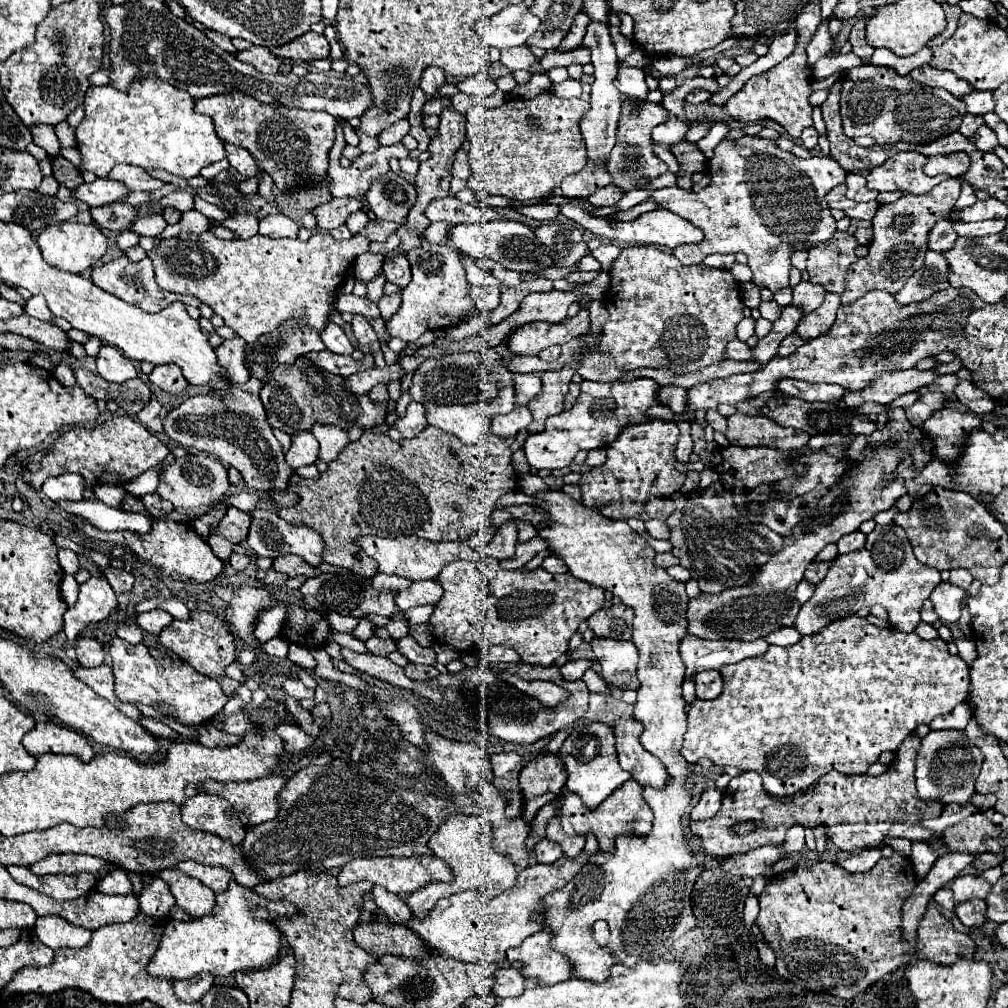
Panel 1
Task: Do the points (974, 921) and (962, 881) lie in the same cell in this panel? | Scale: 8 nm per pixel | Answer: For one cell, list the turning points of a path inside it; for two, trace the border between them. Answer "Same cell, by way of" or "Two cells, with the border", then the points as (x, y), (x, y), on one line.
Two cells, with the border (956, 904), (963, 904), (965, 901), (968, 900), (985, 900)

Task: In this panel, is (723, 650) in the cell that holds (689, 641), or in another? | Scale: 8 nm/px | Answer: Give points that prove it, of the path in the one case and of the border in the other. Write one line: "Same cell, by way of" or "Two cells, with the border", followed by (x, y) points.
Same cell, by way of (706, 644)

